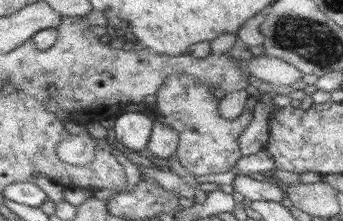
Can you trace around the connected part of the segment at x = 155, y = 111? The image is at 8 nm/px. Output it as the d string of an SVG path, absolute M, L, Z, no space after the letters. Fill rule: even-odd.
M185 71L166 79L163 87L156 93L156 104L150 107L149 116L154 125L157 122L165 124L175 129L180 136L176 153L178 161L194 175L227 173L244 156L240 137L255 119L255 110L247 107L237 120L227 120L222 116L220 105L222 100L213 95L211 86Z

